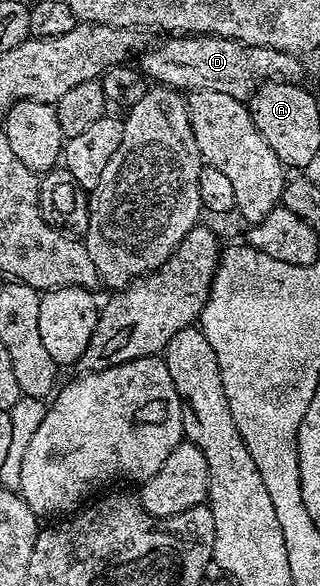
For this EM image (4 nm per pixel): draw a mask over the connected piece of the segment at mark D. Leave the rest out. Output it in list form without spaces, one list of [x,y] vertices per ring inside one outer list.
[[[186,34],[183,36],[168,36],[157,50],[149,49],[138,58],[138,69],[145,78],[161,86],[171,86],[181,92],[193,90],[209,90],[210,92],[226,92],[226,96],[234,96],[241,100],[251,98],[261,82],[279,80],[282,82],[299,83],[304,74],[304,66],[295,54],[287,54],[269,46],[248,46],[233,38],[216,38],[212,34]]]

